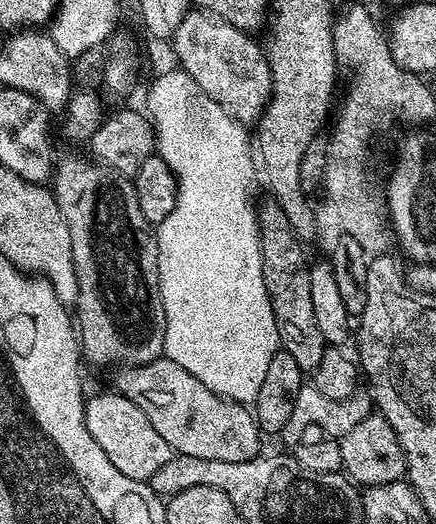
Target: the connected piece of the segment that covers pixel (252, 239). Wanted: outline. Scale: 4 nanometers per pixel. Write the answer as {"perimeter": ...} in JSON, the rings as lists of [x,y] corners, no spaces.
{"perimeter":[[[176,68],[170,71],[167,75],[159,75],[154,77],[149,86],[149,110],[147,109],[148,117],[153,124],[153,132],[155,135],[155,150],[156,153],[161,155],[161,159],[169,165],[169,169],[172,170],[173,175],[177,178],[177,199],[175,200],[175,206],[171,208],[171,212],[168,216],[162,220],[155,230],[155,237],[157,240],[157,271],[159,272],[159,292],[161,293],[161,299],[163,300],[163,312],[165,313],[165,353],[164,357],[169,358],[175,364],[179,364],[187,370],[191,376],[195,376],[195,380],[199,380],[205,387],[211,392],[218,394],[220,398],[229,398],[233,402],[239,402],[242,404],[253,404],[257,401],[257,393],[259,388],[263,385],[263,376],[267,373],[267,367],[271,365],[271,356],[275,356],[279,349],[280,336],[276,330],[275,316],[272,315],[272,301],[269,299],[268,290],[264,286],[263,280],[263,264],[261,263],[261,237],[259,236],[259,228],[257,227],[257,211],[258,207],[253,206],[253,162],[255,166],[255,158],[251,153],[251,134],[249,134],[244,125],[240,122],[236,122],[230,114],[223,109],[218,102],[211,100],[199,87],[195,84],[195,80],[191,80],[191,76],[187,76],[187,72],[183,69]]]}

